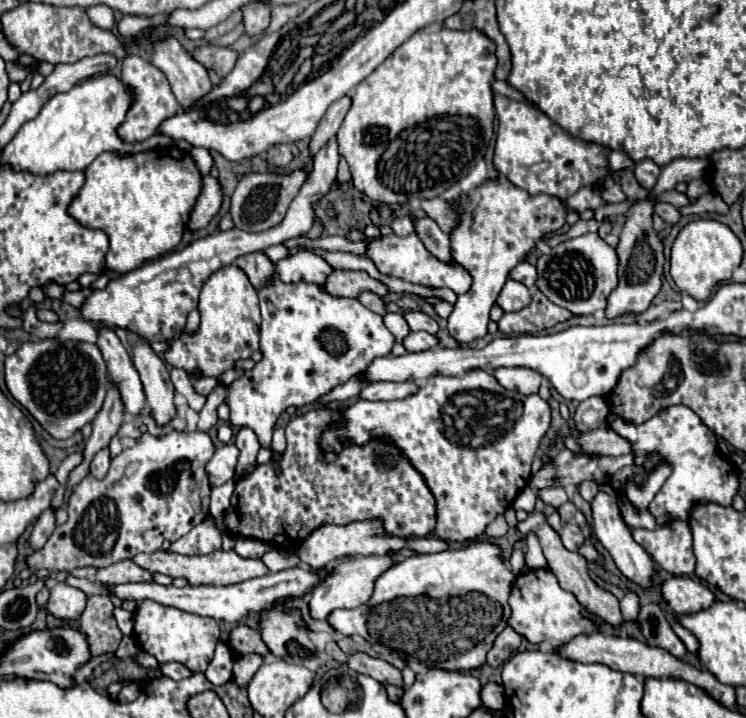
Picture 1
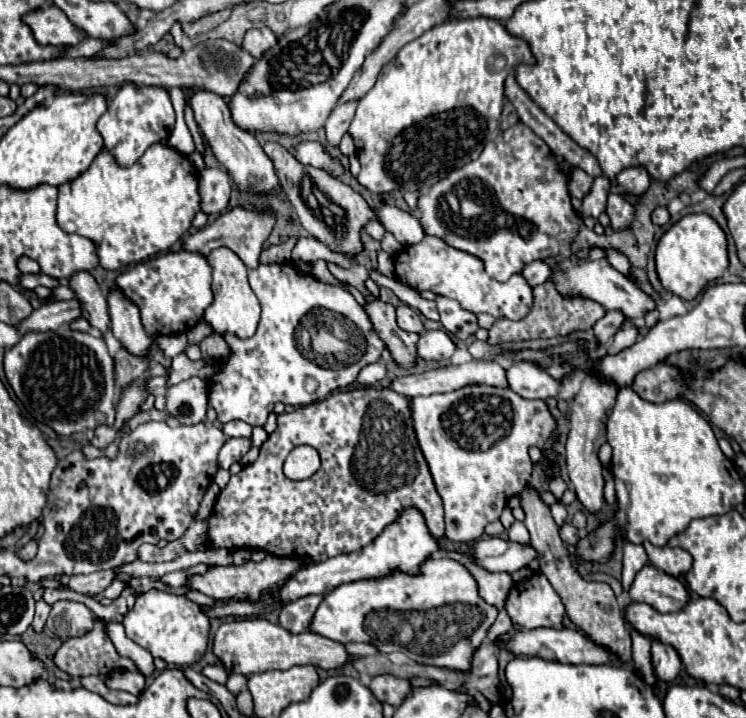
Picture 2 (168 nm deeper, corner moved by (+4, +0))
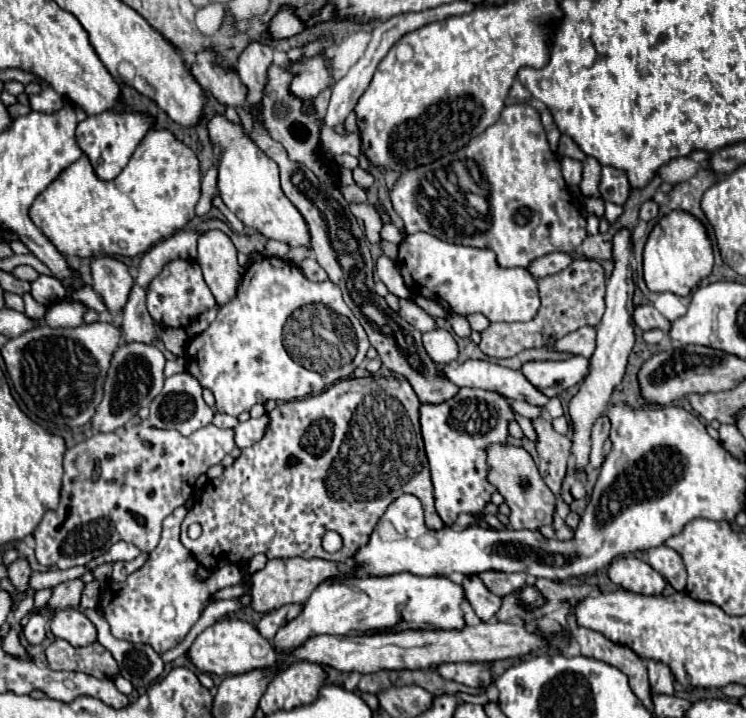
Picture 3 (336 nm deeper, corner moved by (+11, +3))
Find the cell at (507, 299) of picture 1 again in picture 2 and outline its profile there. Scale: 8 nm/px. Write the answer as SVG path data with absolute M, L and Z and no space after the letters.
M424 236L418 244L406 246L394 258L394 270L396 270L396 278L400 282L406 282L410 288L418 292L430 290L434 294L454 298L460 302L464 310L472 314L486 312L492 314L494 318L522 320L530 312L534 302L532 288L522 274L510 276L508 282L496 282L484 272L484 262L480 258L452 248L436 236Z

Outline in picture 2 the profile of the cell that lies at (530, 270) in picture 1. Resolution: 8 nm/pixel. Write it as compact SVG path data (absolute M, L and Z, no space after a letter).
M534 260L532 264L528 264L522 272L522 276L528 280L528 284L534 288L538 284L544 284L548 280L548 276L552 274L552 266L548 266L544 260Z

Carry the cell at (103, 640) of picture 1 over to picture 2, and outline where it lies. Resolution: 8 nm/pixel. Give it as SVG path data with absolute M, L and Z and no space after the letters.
M102 622L94 624L94 630L78 636L68 638L54 654L54 662L60 670L66 674L80 678L96 674L100 678L110 676L114 670L132 670L136 672L136 666L132 660L122 658L112 642L108 640Z

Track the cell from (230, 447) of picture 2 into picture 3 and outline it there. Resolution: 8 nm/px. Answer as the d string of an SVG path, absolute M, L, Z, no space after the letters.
M267 415L259 417L259 419L249 419L245 423L239 423L235 427L235 445L239 449L245 449L245 447L257 443L261 439L261 433L265 431L265 421L267 421Z

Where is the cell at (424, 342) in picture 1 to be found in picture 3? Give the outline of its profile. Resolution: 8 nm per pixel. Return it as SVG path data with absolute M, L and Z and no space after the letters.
M433 329L423 335L423 345L427 355L437 363L437 365L447 365L457 359L459 349L453 339L453 335L445 329Z

